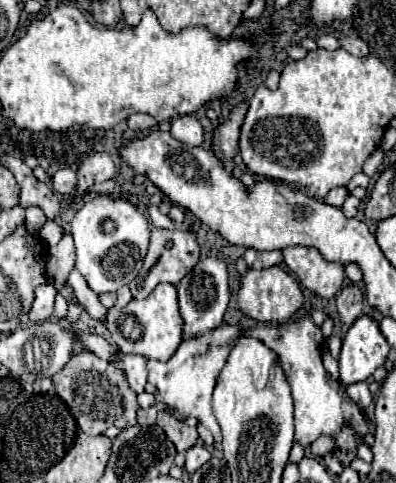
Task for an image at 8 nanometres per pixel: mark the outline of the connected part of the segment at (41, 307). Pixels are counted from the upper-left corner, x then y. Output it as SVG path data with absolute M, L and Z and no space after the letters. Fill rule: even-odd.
M50 283L38 285L38 289L34 289L34 303L32 303L32 309L28 313L32 323L50 319L52 307L54 307L54 295L56 295L56 289Z

